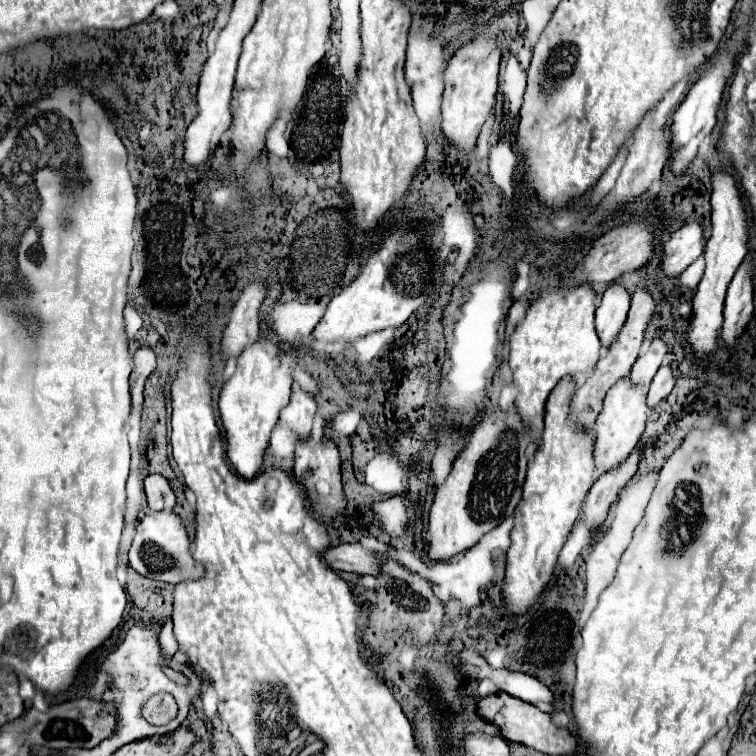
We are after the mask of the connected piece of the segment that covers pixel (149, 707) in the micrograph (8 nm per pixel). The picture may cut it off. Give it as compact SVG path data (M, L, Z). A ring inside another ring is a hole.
M156 694L156 696L152 696L144 706L142 706L144 710L144 718L148 720L148 722L152 722L152 716L154 714L168 714L170 718L174 718L172 714L176 714L178 712L178 706L176 706L176 700L174 700L174 696L170 696L170 694Z

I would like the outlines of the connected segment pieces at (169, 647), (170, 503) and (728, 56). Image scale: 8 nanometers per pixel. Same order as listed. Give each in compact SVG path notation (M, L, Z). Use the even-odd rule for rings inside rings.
M170 618L162 625L160 644L162 644L162 652L164 652L166 656L174 656L176 650L178 650L178 644L176 644L176 638L174 638L173 633L173 622Z
M158 474L148 476L144 480L144 488L146 488L146 496L148 496L148 506L150 506L152 512L172 510L176 506L176 496L174 496L174 492L172 492L166 478L162 478Z
M734 32L730 36L724 36L724 44L722 44L722 52L718 56L714 56L708 62L708 68L704 70L704 74L694 82L694 86L690 88L686 100L680 104L680 108L674 114L674 124L672 124L672 148L676 150L674 162L672 162L672 170L676 174L684 172L688 162L696 156L700 142L704 140L704 136L708 136L712 132L712 128L716 126L716 112L718 106L722 102L722 94L726 88L726 82L730 78L730 74L734 72L734 64L736 64L736 42L734 42Z

